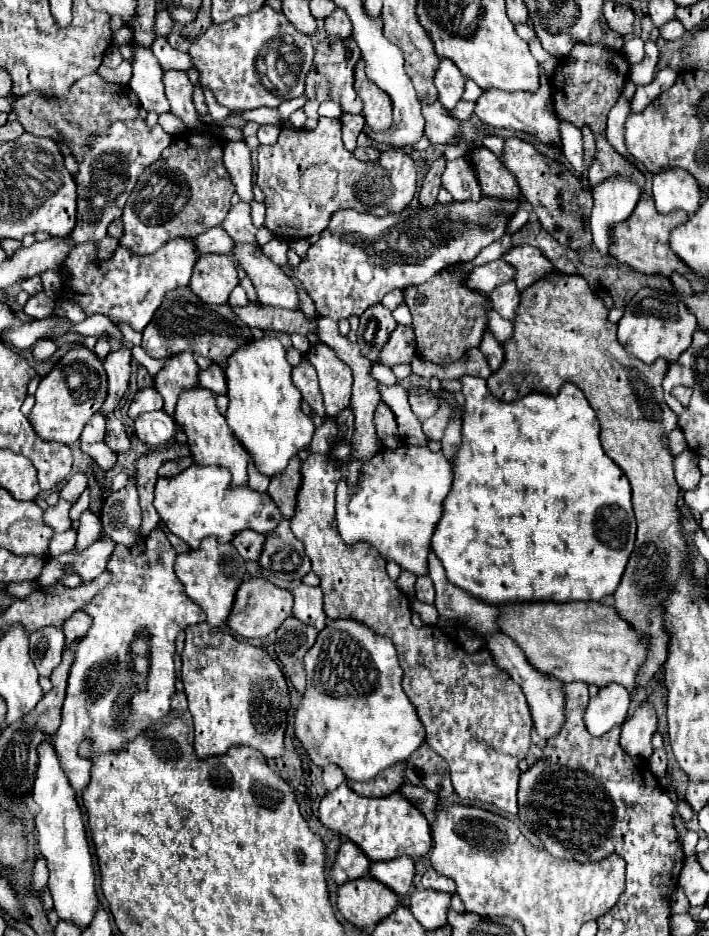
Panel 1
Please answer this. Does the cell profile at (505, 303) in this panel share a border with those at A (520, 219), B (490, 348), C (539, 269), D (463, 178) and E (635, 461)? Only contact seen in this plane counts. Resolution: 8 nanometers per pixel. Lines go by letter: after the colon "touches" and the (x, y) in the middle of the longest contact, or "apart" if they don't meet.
A: apart
B: apart
C: touches (515, 285)
D: apart
E: touches (517, 306)

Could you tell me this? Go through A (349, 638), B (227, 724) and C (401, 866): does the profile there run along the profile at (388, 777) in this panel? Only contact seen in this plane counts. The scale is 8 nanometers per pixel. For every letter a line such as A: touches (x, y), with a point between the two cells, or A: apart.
A: touches (377, 773)
B: apart
C: apart

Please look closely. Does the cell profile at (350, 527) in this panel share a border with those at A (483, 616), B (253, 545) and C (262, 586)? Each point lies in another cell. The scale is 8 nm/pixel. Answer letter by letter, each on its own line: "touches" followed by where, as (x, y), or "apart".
A: touches (427, 562)
B: apart
C: apart

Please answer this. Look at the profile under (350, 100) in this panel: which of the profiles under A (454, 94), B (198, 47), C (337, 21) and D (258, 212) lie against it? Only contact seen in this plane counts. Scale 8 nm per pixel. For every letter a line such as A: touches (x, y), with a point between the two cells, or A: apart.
A: apart
B: touches (311, 63)
C: touches (338, 36)
D: apart

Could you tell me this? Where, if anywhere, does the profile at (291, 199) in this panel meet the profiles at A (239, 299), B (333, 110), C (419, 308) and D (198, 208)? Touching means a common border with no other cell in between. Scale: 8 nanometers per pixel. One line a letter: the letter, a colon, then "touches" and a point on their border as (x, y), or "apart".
A: apart
B: touches (329, 117)
C: apart
D: apart

